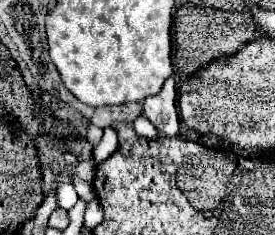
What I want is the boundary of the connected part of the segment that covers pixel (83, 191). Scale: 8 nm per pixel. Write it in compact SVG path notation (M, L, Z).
M72 179L72 183L74 183L74 187L76 187L78 197L80 197L84 203L90 203L90 201L94 199L94 187L92 187L92 183L86 183L86 181L82 181L82 179Z

